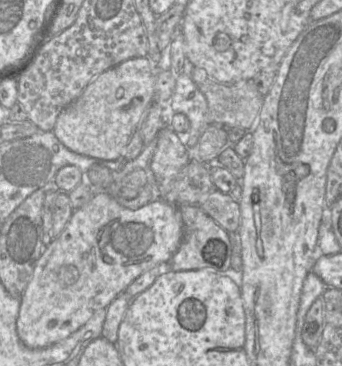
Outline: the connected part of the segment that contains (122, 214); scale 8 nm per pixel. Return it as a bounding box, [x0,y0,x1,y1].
[16,193,184,349]

